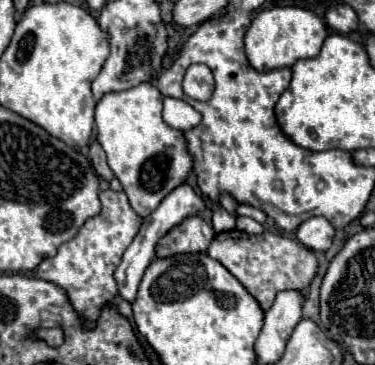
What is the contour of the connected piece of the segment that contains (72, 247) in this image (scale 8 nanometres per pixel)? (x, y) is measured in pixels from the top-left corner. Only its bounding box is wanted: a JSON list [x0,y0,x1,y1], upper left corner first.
[36,190,142,328]

